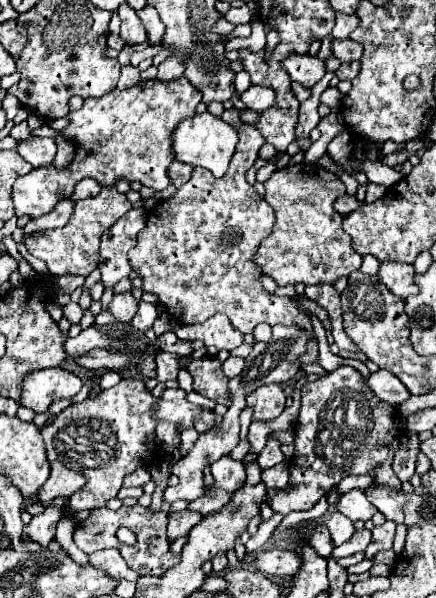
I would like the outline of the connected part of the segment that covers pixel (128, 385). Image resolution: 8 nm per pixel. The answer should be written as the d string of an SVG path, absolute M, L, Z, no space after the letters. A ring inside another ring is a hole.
M126 377L118 385L106 389L100 397L88 397L82 403L66 407L54 423L42 429L42 439L48 459L62 461L68 469L86 477L86 485L68 501L70 511L80 513L104 507L108 499L116 497L122 487L122 479L128 473L152 463L154 453L148 449L146 437L154 435L156 421L170 421L180 429L190 429L200 415L202 407L192 405L186 399L186 391L164 389L156 399L140 377ZM154 403L158 403L158 409L152 409Z

